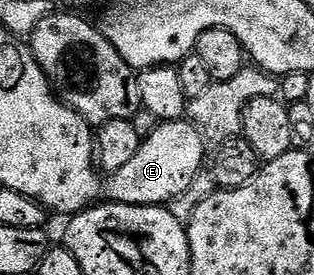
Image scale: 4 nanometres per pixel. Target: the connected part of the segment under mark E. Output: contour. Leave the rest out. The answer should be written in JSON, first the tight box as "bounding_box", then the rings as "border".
{"bounding_box":[108,120,203,206],"border":[[[164,120],[160,122],[151,135],[142,140],[142,145],[133,155],[133,158],[125,163],[124,167],[112,174],[109,183],[108,198],[112,202],[121,204],[137,204],[144,206],[162,206],[169,203],[169,199],[181,196],[193,183],[195,175],[201,165],[203,155],[203,142],[199,131],[192,126],[190,120]]]}

